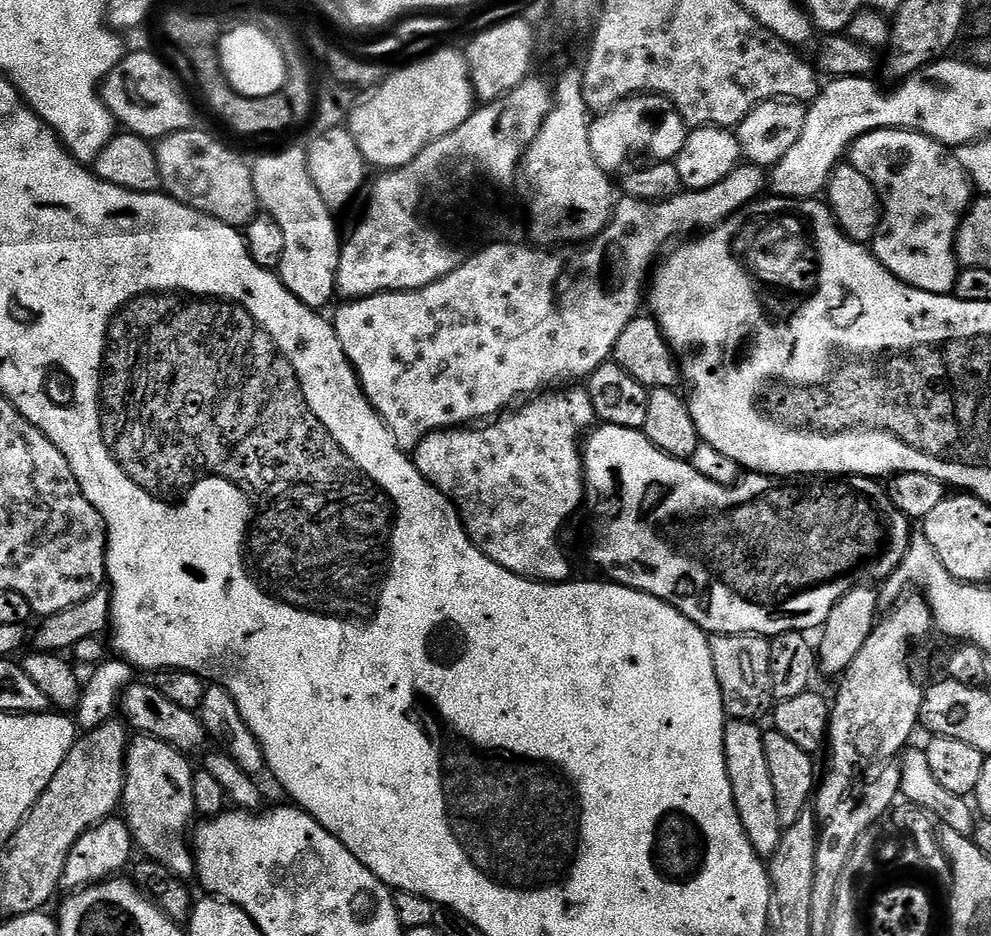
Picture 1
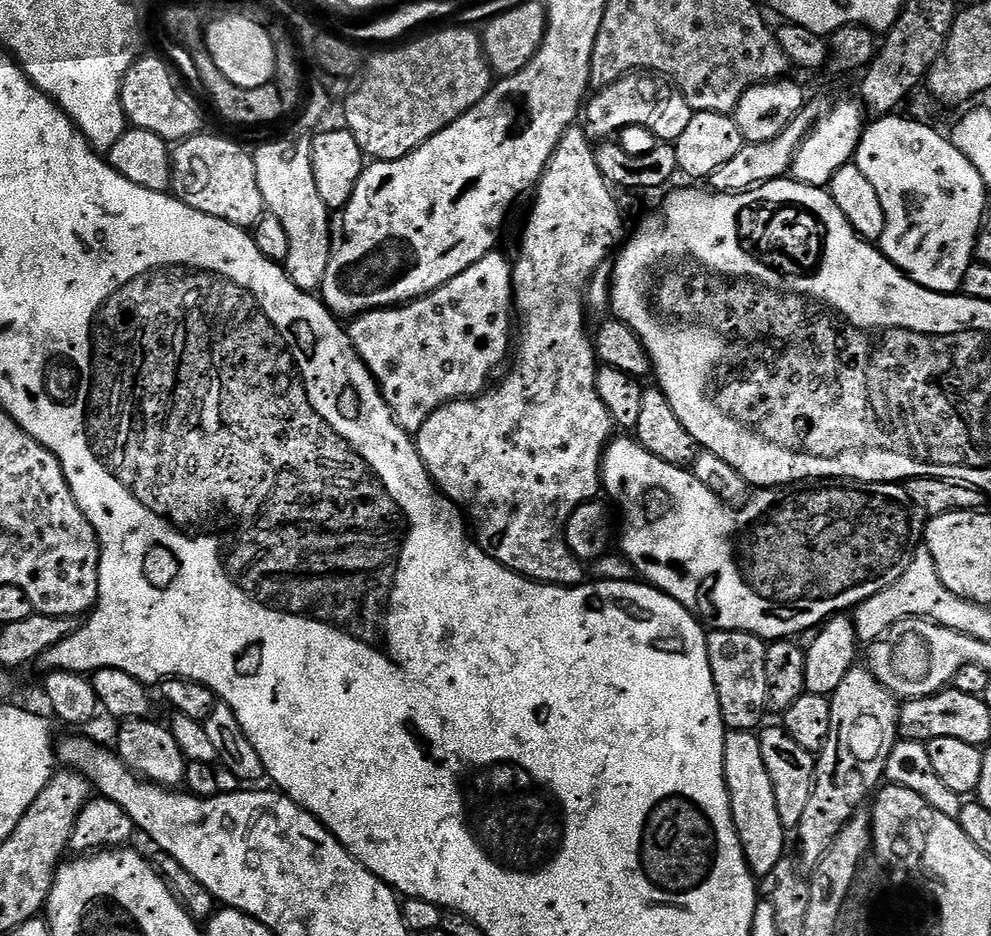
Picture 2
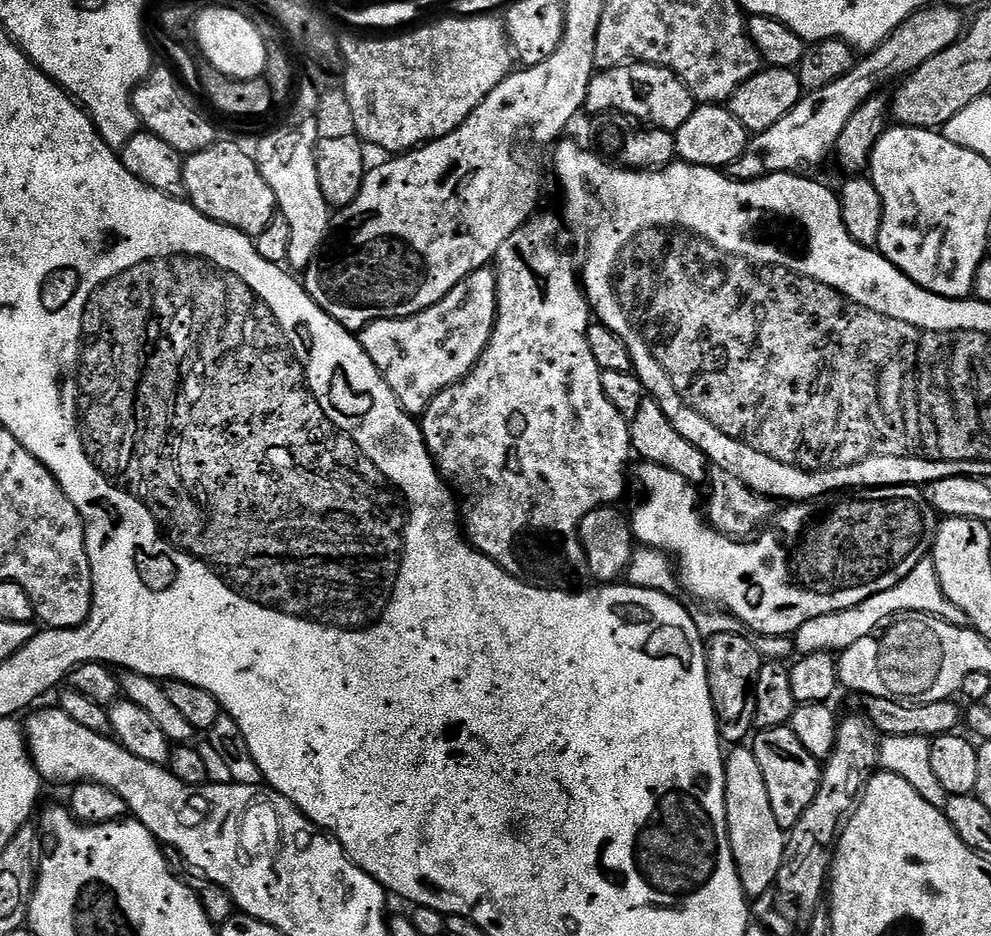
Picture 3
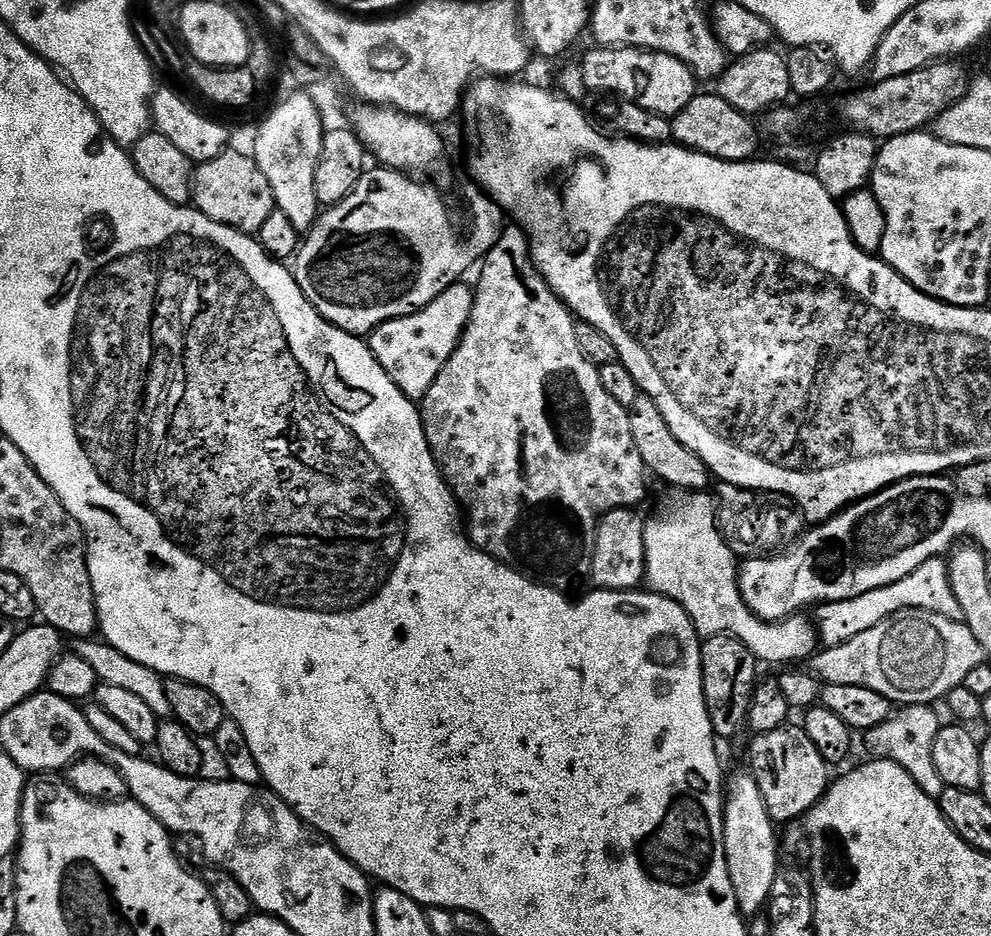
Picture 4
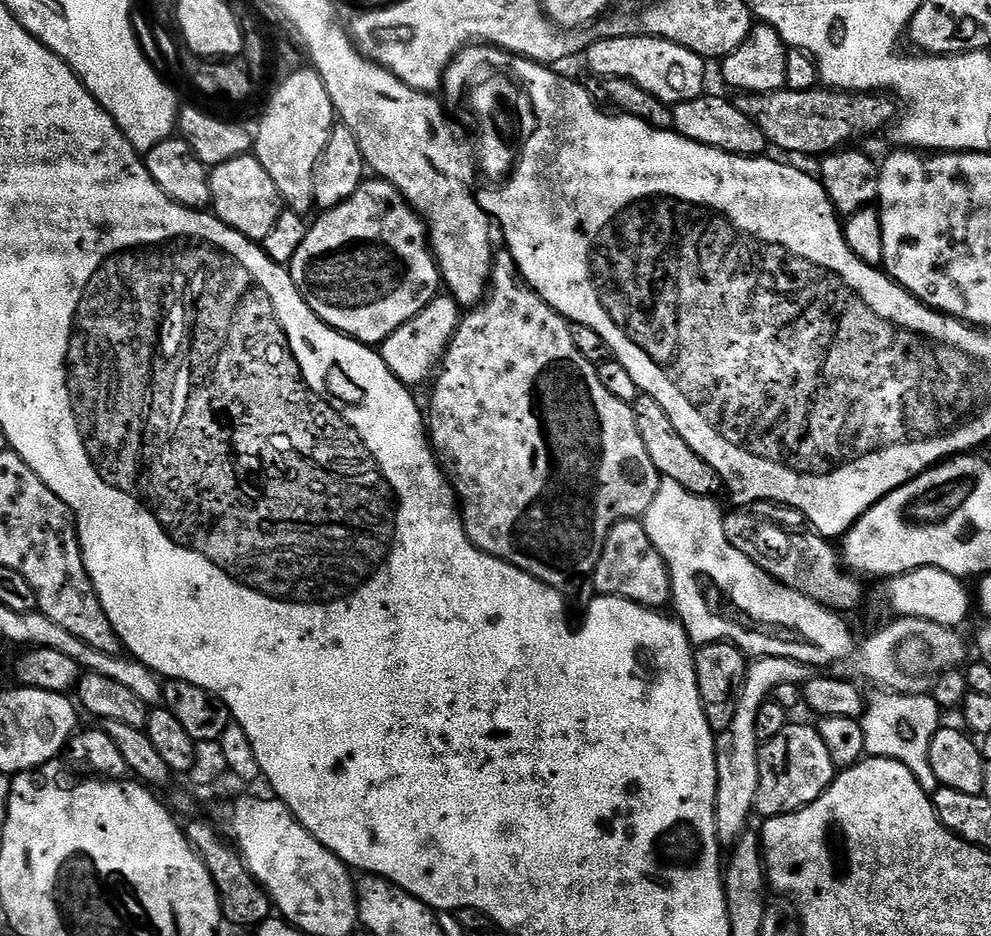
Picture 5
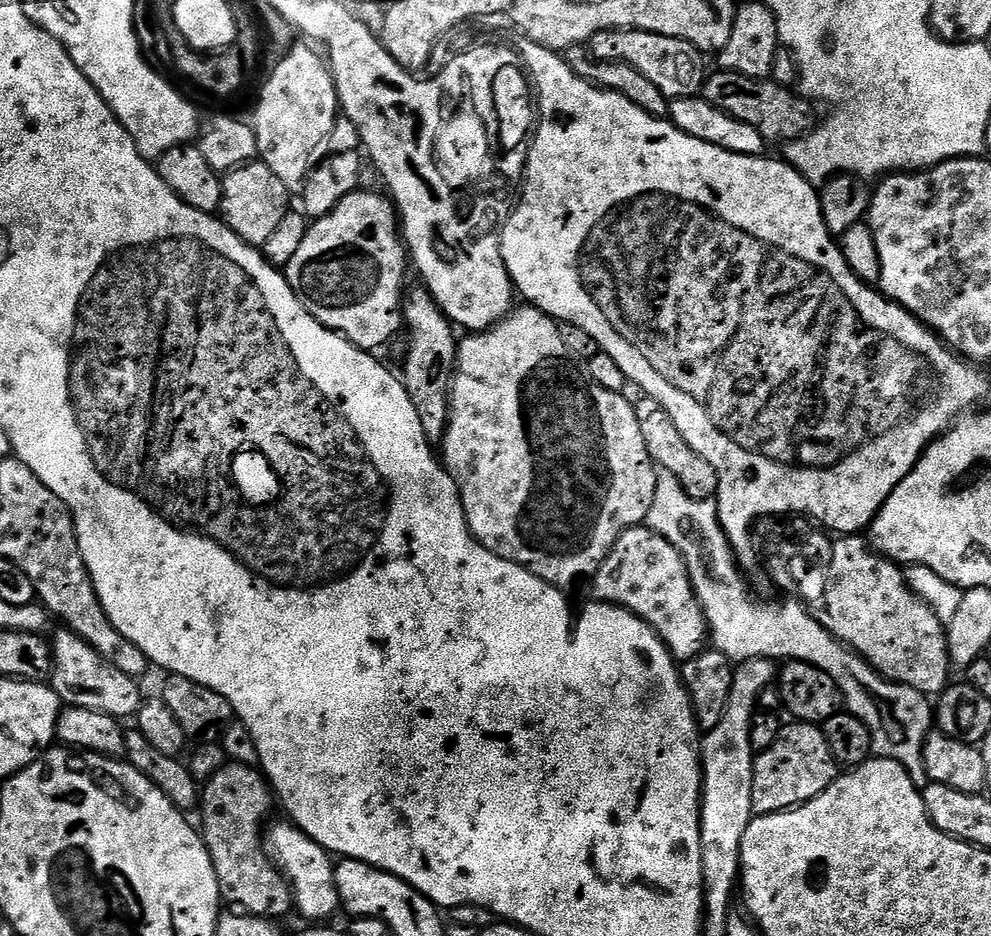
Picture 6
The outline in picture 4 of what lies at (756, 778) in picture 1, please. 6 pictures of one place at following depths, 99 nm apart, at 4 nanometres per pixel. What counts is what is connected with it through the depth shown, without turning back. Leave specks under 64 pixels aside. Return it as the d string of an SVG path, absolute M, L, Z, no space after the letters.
M750 774L731 777L726 788L724 801L724 849L726 850L726 870L730 870L730 886L734 886L734 898L741 916L751 918L765 911L768 899L774 890L774 878L781 871L780 848L776 845L777 825L770 818L766 802L762 798L762 790L758 790L758 782Z

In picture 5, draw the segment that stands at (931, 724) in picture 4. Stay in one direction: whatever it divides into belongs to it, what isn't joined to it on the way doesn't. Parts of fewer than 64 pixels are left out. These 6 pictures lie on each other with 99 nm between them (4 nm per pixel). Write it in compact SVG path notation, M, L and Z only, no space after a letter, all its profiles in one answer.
M883 690L873 691L873 696L869 695L866 700L866 707L862 717L864 726L864 751L869 757L881 756L882 758L890 758L902 762L902 766L906 766L906 770L910 770L910 774L914 774L914 778L922 786L922 790L929 794L941 787L938 778L934 778L934 770L930 770L930 758L928 751L930 750L930 742L934 738L934 734L942 726L942 709L931 695L922 696L904 696L900 692L886 692Z

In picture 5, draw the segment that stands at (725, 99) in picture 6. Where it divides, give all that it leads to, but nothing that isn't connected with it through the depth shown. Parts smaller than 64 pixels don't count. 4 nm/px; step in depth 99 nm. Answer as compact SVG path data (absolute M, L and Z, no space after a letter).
M813 86L805 92L746 92L737 95L734 103L742 114L756 122L758 130L762 130L773 149L781 148L784 152L815 158L843 149L847 145L844 143L855 136L868 136L871 132L882 131L884 127L887 129L898 116L898 104L891 95L841 92L827 86Z

